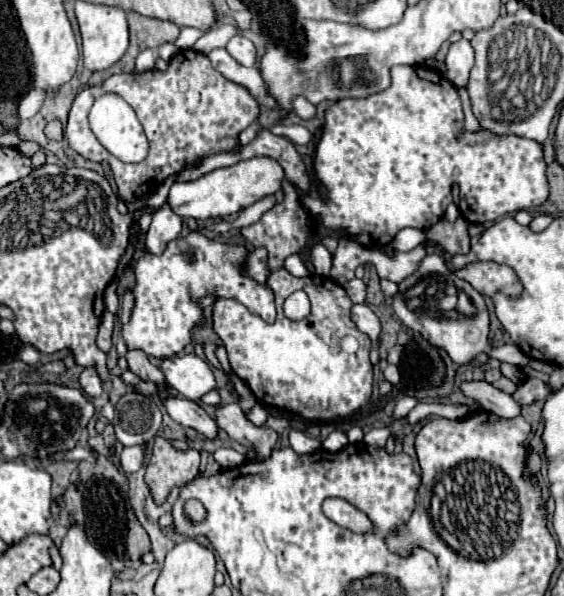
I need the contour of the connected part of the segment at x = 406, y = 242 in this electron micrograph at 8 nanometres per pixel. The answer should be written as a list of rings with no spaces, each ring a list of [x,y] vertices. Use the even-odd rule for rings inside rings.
[[[405,229],[405,231],[399,231],[395,235],[395,239],[391,241],[391,247],[395,251],[411,251],[415,249],[419,243],[425,241],[425,233],[423,231],[417,231],[417,229]]]

